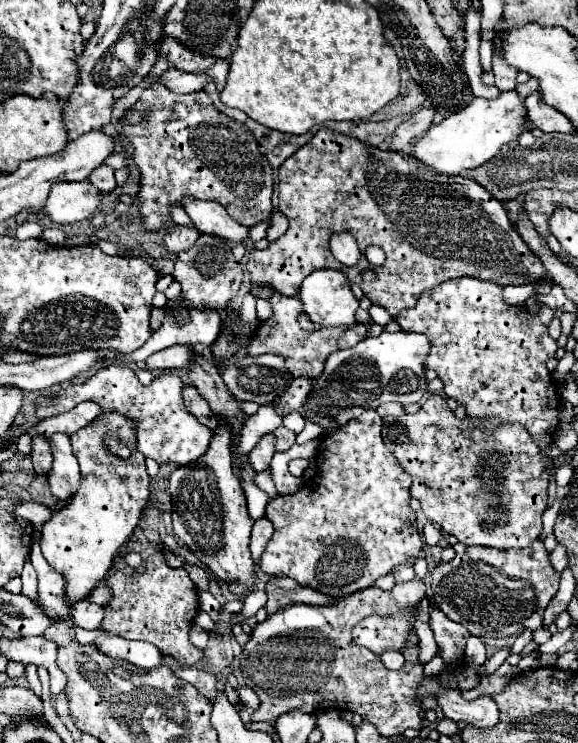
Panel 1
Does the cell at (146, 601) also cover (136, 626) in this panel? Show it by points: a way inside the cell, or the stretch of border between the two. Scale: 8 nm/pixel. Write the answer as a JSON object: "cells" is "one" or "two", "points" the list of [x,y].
{"cells":"one","points":[[136,624]]}

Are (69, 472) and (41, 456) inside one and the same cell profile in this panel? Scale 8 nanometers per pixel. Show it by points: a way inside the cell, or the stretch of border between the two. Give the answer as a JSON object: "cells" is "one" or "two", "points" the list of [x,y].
{"cells":"two","points":[[46,476],[48,475],[48,472],[51,470],[54,461],[54,457],[48,439]]}

